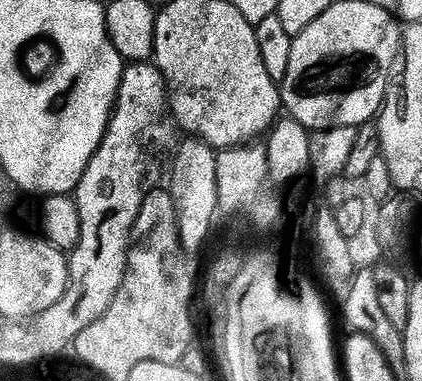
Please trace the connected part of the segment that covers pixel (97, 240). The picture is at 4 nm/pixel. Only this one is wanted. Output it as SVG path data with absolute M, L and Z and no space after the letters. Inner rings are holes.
M154 62L128 63L121 74L107 133L93 158L89 158L73 193L77 218L81 218L81 234L67 256L67 288L63 294L67 300L75 300L75 328L97 322L109 310L109 302L113 302L121 286L135 219L143 201L151 140L159 140L166 134L163 119L168 116L167 84L158 66Z

